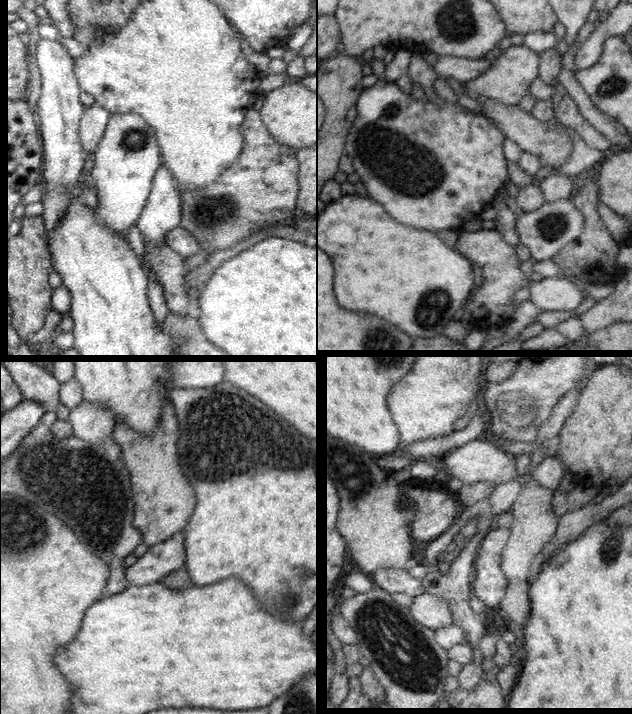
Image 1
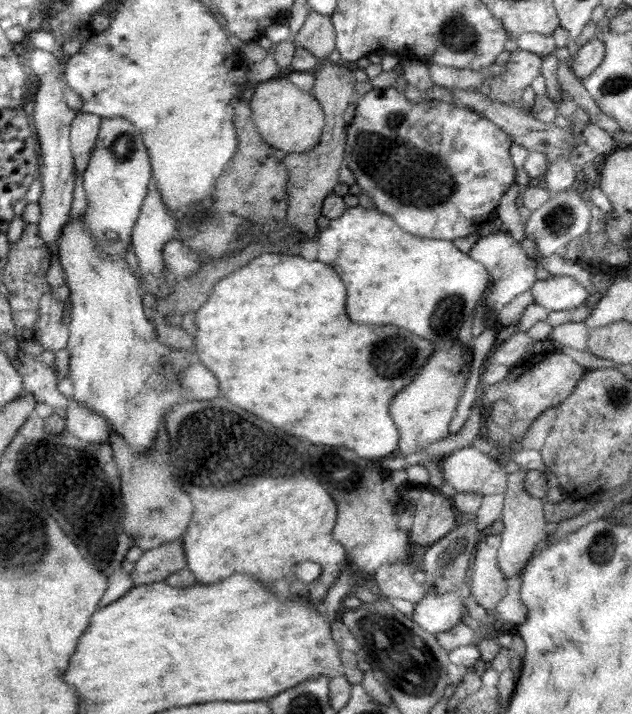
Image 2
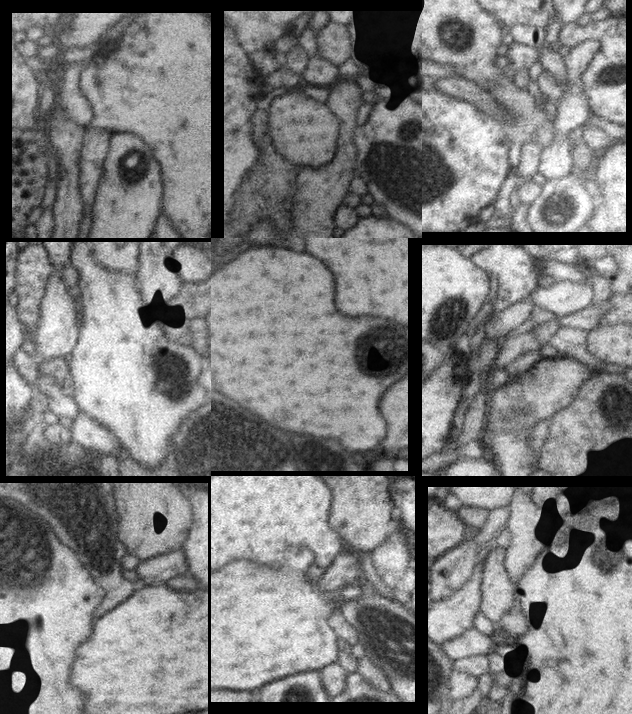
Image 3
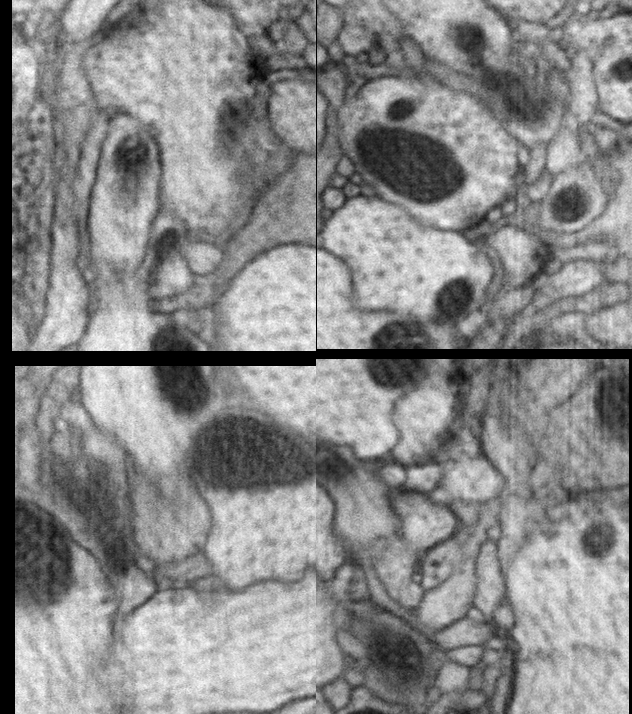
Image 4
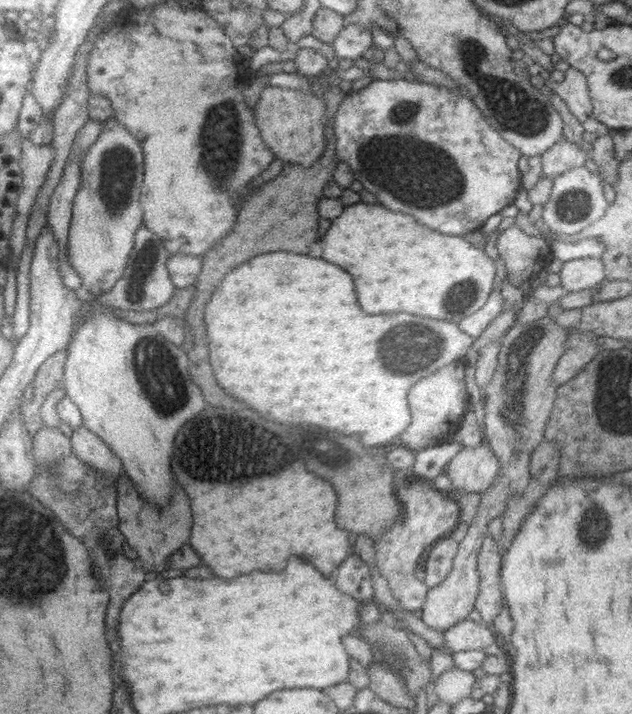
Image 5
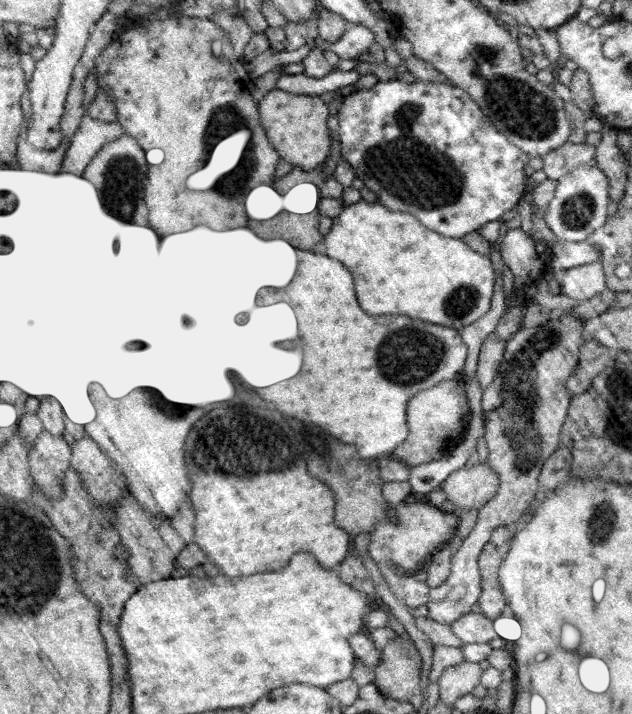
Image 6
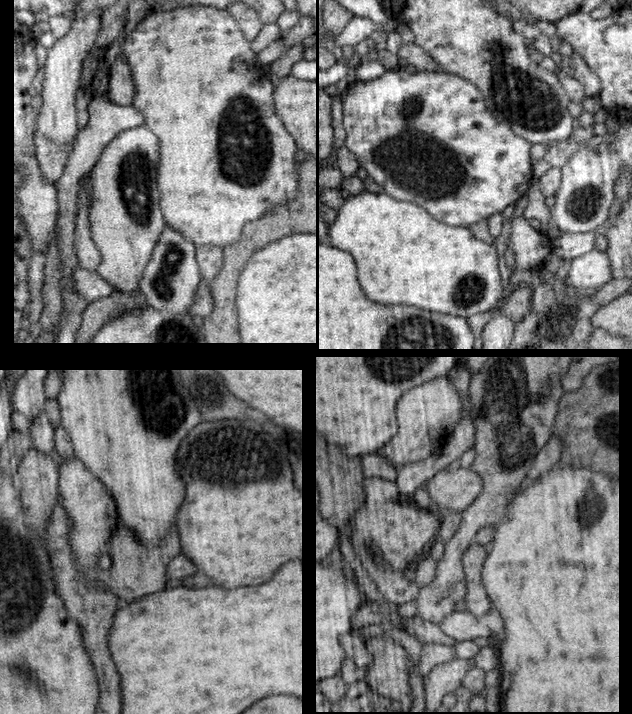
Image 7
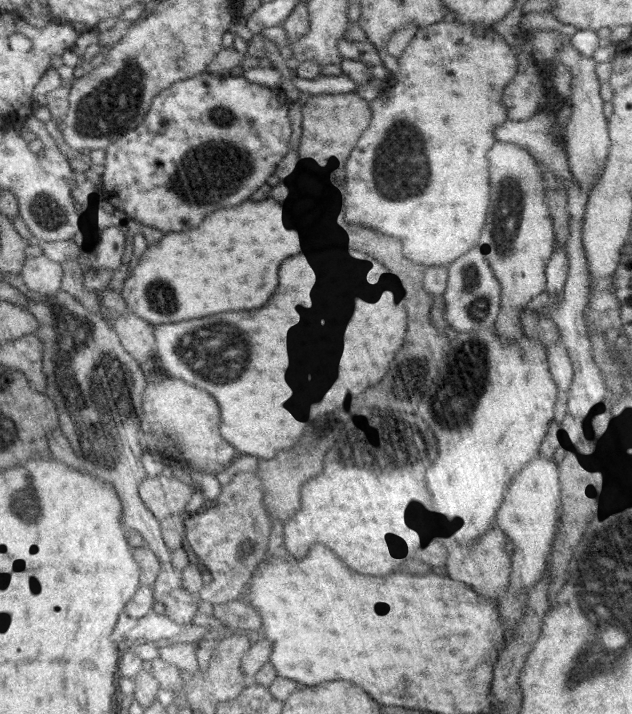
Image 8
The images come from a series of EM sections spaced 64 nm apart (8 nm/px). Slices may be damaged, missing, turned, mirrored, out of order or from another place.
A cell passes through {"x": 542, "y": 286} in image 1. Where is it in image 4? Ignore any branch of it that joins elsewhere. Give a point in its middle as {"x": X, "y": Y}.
{"x": 576, "y": 279}

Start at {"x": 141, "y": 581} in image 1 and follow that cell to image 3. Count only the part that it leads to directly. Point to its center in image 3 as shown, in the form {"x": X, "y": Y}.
{"x": 157, "y": 571}

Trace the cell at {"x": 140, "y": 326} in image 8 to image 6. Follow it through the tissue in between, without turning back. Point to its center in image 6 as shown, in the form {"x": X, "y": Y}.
{"x": 492, "y": 350}

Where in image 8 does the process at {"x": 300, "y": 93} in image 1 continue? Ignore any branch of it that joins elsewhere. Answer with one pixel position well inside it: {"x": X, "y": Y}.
{"x": 332, "y": 123}

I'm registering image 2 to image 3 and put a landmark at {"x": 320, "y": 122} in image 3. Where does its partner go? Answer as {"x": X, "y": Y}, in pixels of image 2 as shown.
{"x": 307, "y": 112}

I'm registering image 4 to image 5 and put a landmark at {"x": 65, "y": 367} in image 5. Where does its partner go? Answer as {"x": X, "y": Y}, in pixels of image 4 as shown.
{"x": 82, "y": 375}

